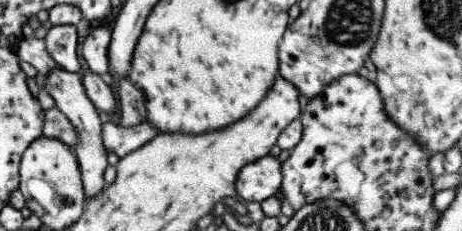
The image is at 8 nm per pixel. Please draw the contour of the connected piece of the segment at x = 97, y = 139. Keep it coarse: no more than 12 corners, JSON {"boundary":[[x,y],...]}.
{"boundary":[[55,66],[43,89],[66,116],[77,140],[84,195],[105,186],[107,153],[100,112],[78,72]]}

